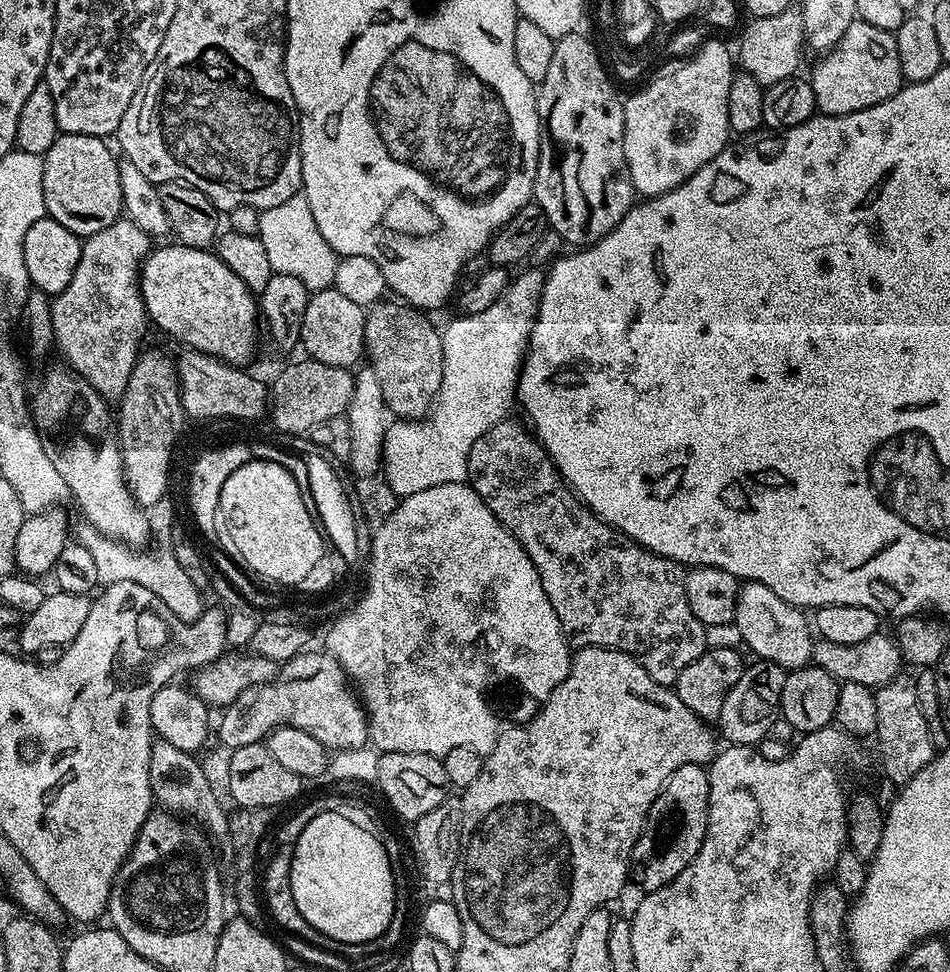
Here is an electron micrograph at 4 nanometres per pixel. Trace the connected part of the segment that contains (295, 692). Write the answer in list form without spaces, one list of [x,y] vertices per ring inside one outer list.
[[[305,650],[299,656],[283,661],[269,684],[250,686],[242,694],[238,694],[233,704],[223,709],[224,721],[220,724],[220,740],[225,744],[225,749],[231,750],[261,743],[275,728],[287,724],[298,730],[306,730],[306,734],[314,734],[314,738],[318,738],[318,742],[322,742],[329,750],[362,748],[369,743],[368,713],[365,712],[357,693],[350,687],[343,668],[331,654],[312,651]]]

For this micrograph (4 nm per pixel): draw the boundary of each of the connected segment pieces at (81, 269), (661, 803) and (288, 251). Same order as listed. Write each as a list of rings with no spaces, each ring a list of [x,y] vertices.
[[[127,218],[116,220],[106,230],[87,237],[81,243],[78,266],[70,286],[52,297],[52,322],[54,330],[54,348],[65,365],[87,383],[95,386],[97,392],[109,402],[119,401],[123,396],[130,374],[136,365],[136,358],[142,351],[140,342],[144,331],[150,328],[148,312],[140,297],[138,273],[141,263],[148,257],[150,237],[134,222]]]
[[[699,764],[678,766],[674,774],[664,783],[664,789],[650,806],[648,821],[644,824],[644,833],[632,851],[632,867],[630,876],[645,893],[666,886],[698,854],[702,842],[706,838],[706,822],[708,821],[708,799],[710,786],[707,771]]]
[[[302,194],[286,198],[279,206],[270,206],[260,212],[260,230],[258,233],[262,247],[270,258],[273,272],[290,274],[298,278],[310,290],[331,288],[334,282],[334,270],[338,259],[336,251],[322,238],[314,214],[310,214],[310,202]]]

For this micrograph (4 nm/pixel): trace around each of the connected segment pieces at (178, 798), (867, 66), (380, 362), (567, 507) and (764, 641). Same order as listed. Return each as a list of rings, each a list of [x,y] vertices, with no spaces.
[[[159,738],[153,739],[150,750],[152,799],[163,811],[179,814],[195,822],[209,837],[227,837],[229,813],[224,812],[203,766],[196,759],[193,753],[178,750],[170,746],[170,742]]]
[[[862,19],[852,21],[846,34],[825,53],[816,69],[810,73],[816,107],[823,115],[841,116],[878,106],[900,91],[905,83],[902,66],[898,62],[898,46],[893,33],[878,30]]]
[[[381,302],[371,305],[364,318],[364,346],[367,359],[378,374],[378,382],[382,382],[382,398],[384,406],[393,417],[402,420],[423,420],[430,409],[436,404],[436,395],[442,386],[442,342],[440,341],[441,329],[435,328],[427,320],[421,309],[410,304],[395,302],[388,304]]]
[[[505,418],[494,425],[486,434],[482,434],[482,438],[478,438],[474,442],[474,446],[470,446],[467,483],[471,484],[472,489],[480,495],[482,502],[486,502],[486,506],[490,506],[490,510],[498,518],[500,525],[519,542],[522,550],[526,550],[530,562],[534,562],[534,570],[538,570],[538,574],[542,578],[542,590],[546,590],[546,598],[550,598],[550,606],[554,606],[554,614],[558,618],[560,628],[565,636],[571,638],[575,643],[577,640],[577,645],[580,646],[617,648],[619,652],[628,652],[631,656],[635,656],[637,662],[650,674],[650,678],[654,678],[654,682],[669,686],[675,685],[678,674],[682,674],[682,670],[686,670],[686,666],[690,666],[690,662],[694,662],[694,658],[698,658],[708,648],[704,633],[706,625],[698,622],[698,618],[694,618],[694,614],[690,610],[690,602],[686,602],[685,569],[675,560],[654,554],[648,548],[634,542],[625,532],[611,528],[605,520],[599,520],[573,494],[568,483],[561,478],[555,462],[550,459],[548,451],[540,445],[540,441],[523,423],[521,424],[515,424],[512,418]]]
[[[753,580],[741,583],[736,607],[738,634],[744,639],[743,647],[753,652],[753,657],[768,660],[785,670],[807,668],[812,660],[814,628],[803,611],[790,602],[778,598],[770,586]]]

